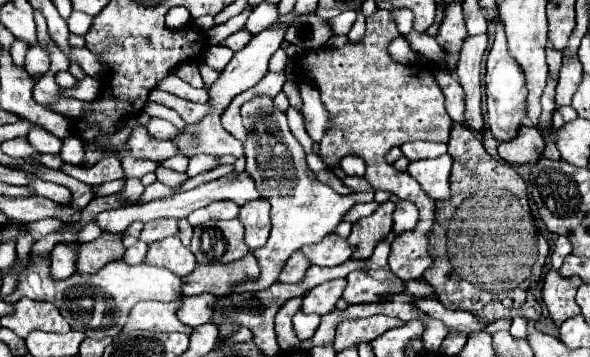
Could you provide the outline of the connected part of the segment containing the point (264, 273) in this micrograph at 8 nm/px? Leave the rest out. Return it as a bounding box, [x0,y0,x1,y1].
[233,97,375,293]

